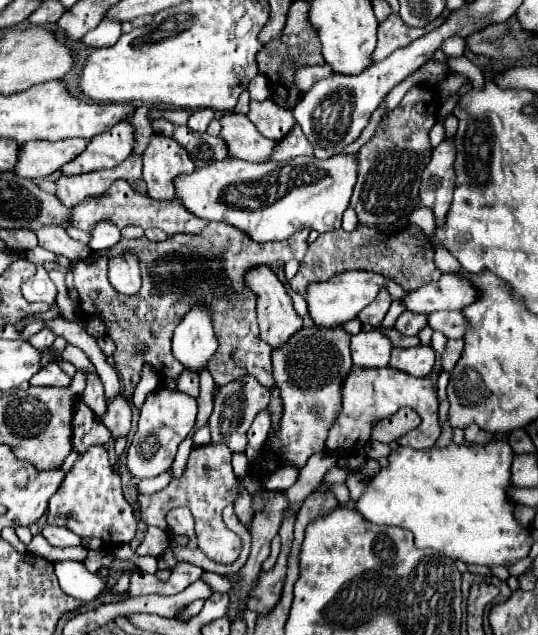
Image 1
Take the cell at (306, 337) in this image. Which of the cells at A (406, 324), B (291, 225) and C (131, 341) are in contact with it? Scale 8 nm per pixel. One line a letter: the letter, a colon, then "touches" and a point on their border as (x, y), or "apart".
A: apart
B: apart
C: touches (271, 368)

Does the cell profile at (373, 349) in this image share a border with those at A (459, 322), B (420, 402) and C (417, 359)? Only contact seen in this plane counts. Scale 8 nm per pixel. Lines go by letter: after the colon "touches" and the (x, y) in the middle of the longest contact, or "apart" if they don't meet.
A: apart
B: touches (370, 367)
C: touches (389, 355)

